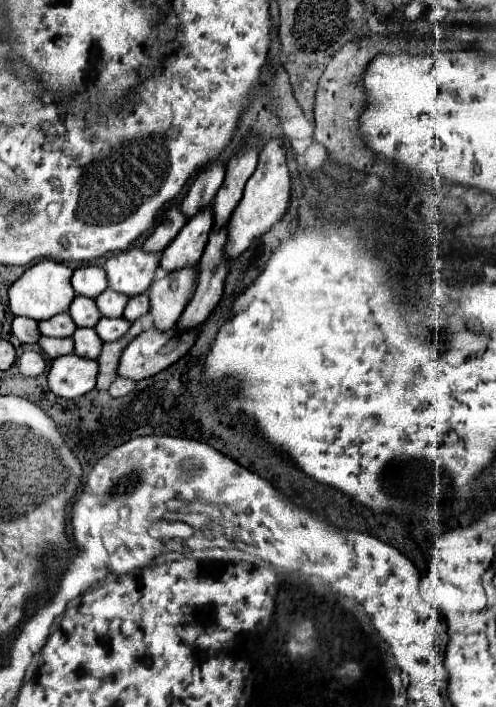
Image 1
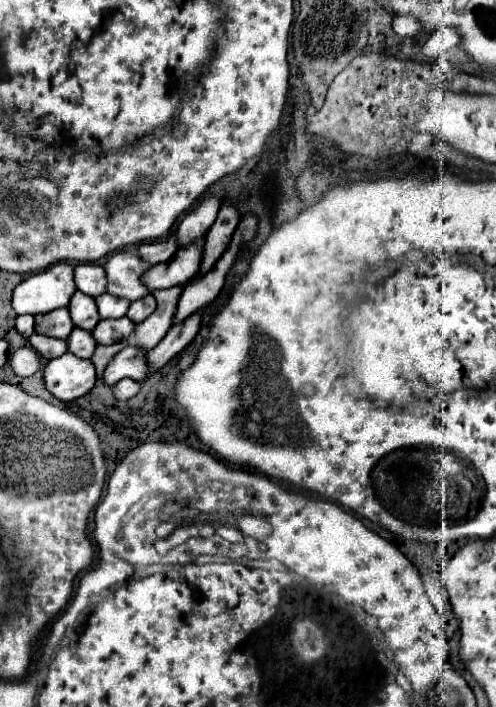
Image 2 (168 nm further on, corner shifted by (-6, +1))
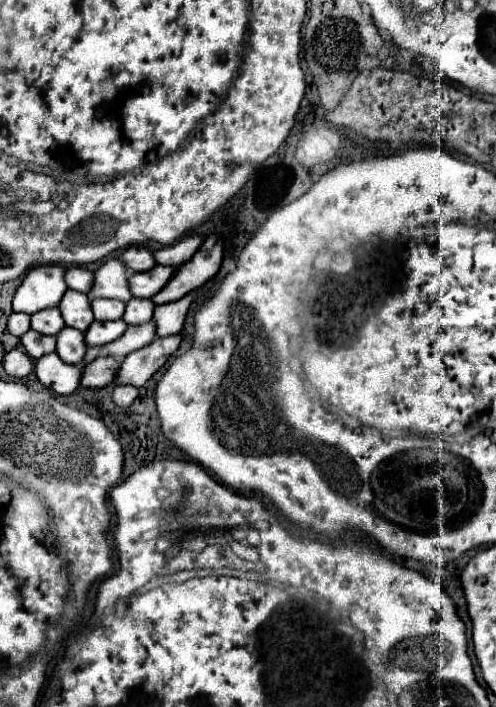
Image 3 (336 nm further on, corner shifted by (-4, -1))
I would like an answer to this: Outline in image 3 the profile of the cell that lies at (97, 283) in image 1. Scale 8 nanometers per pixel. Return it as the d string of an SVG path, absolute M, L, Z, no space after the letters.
M72 266L72 268L68 268L68 272L66 272L66 284L68 284L70 290L82 292L82 294L90 294L90 286L92 286L92 282L94 282L92 276L94 276L94 274L92 274L90 270Z

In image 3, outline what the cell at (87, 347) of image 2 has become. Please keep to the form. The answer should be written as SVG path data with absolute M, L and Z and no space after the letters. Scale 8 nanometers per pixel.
M62 328L62 332L56 336L56 354L68 362L68 364L80 364L86 354L86 342L84 334L74 328Z

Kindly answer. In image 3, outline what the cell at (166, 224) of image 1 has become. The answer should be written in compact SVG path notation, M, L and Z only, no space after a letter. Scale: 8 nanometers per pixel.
M130 246L122 254L122 262L126 262L126 266L134 272L146 272L156 266L154 254L146 246Z

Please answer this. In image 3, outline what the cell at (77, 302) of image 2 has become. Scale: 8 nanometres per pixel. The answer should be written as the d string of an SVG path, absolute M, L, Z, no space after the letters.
M68 290L60 302L60 312L62 318L66 322L66 326L76 328L80 332L86 332L88 326L92 324L94 316L92 316L92 308L90 308L90 300L86 294L76 292L76 290Z

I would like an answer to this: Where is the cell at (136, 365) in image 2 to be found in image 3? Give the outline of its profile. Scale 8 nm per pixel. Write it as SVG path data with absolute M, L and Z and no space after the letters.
M114 356L96 358L90 366L82 368L80 384L84 388L106 388L106 386L114 384L114 378L118 374L118 366L120 366L120 360L116 360Z

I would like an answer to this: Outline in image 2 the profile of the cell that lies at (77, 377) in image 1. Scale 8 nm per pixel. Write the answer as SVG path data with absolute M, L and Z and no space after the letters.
M66 352L60 358L48 360L44 366L44 384L58 400L72 402L94 388L96 370L90 360Z

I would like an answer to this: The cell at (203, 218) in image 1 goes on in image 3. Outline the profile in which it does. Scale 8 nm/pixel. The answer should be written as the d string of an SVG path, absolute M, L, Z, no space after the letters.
M156 264L148 272L134 272L128 280L130 292L136 298L152 298L154 294L158 294L168 284L174 270L176 270L176 266L158 266Z

